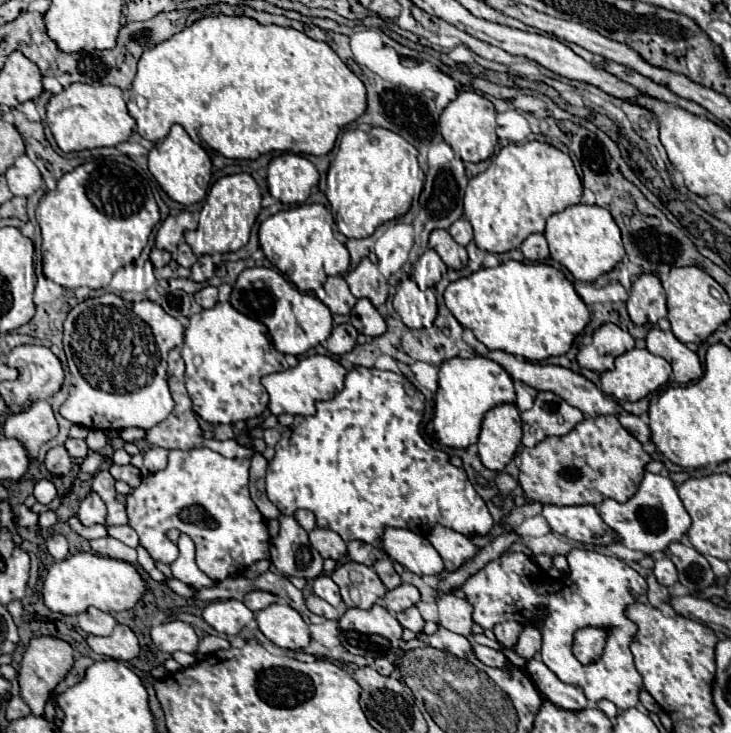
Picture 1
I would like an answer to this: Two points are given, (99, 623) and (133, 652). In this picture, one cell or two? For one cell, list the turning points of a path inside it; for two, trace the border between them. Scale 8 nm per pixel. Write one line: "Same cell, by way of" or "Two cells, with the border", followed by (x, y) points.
Two cells, with the border (88, 635), (109, 636), (109, 634), (113, 633), (113, 630), (115, 629), (115, 626), (118, 623)

